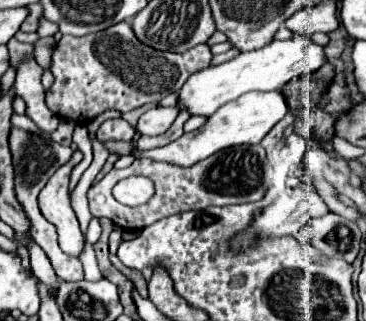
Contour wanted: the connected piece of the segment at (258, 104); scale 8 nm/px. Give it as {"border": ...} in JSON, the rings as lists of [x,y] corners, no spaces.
{"border":[[[279,90],[273,92],[249,92],[243,94],[241,98],[221,106],[213,116],[209,116],[209,120],[195,132],[185,132],[181,138],[177,138],[175,142],[161,146],[161,148],[153,148],[147,150],[145,156],[151,160],[159,160],[159,162],[169,162],[169,164],[177,164],[177,166],[193,166],[201,160],[205,160],[207,156],[229,148],[229,146],[237,146],[237,144],[259,144],[267,132],[289,112],[285,98]]]}

